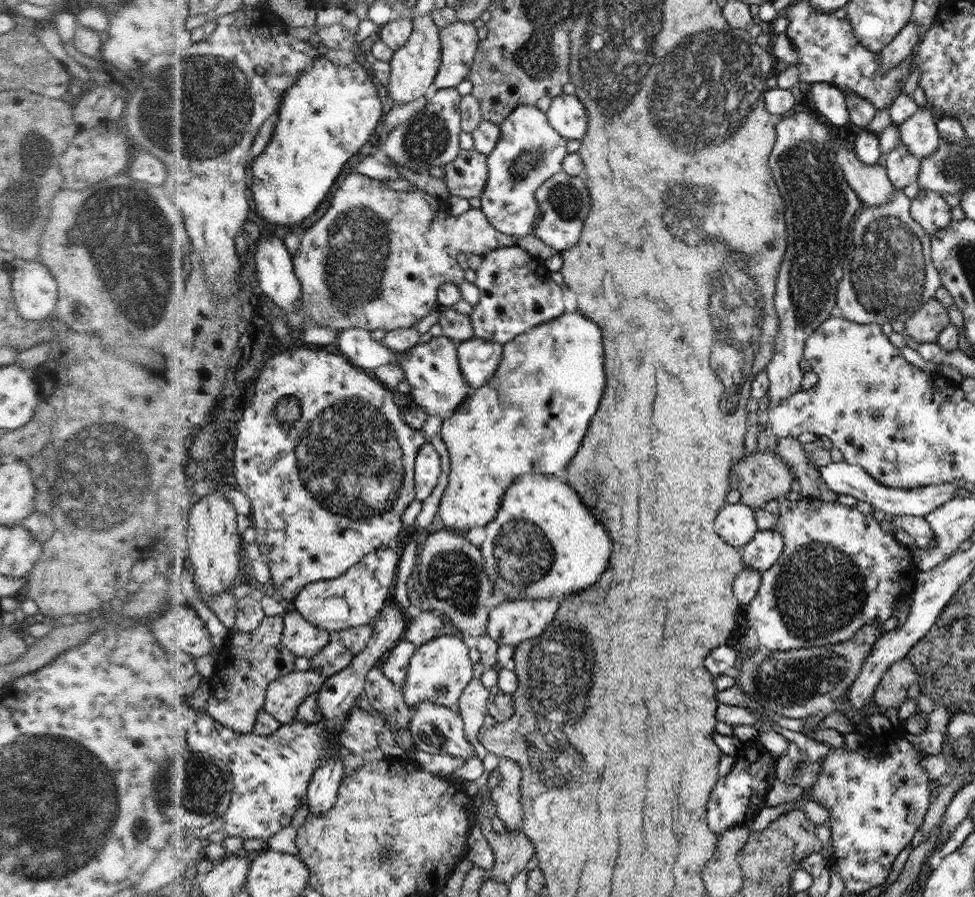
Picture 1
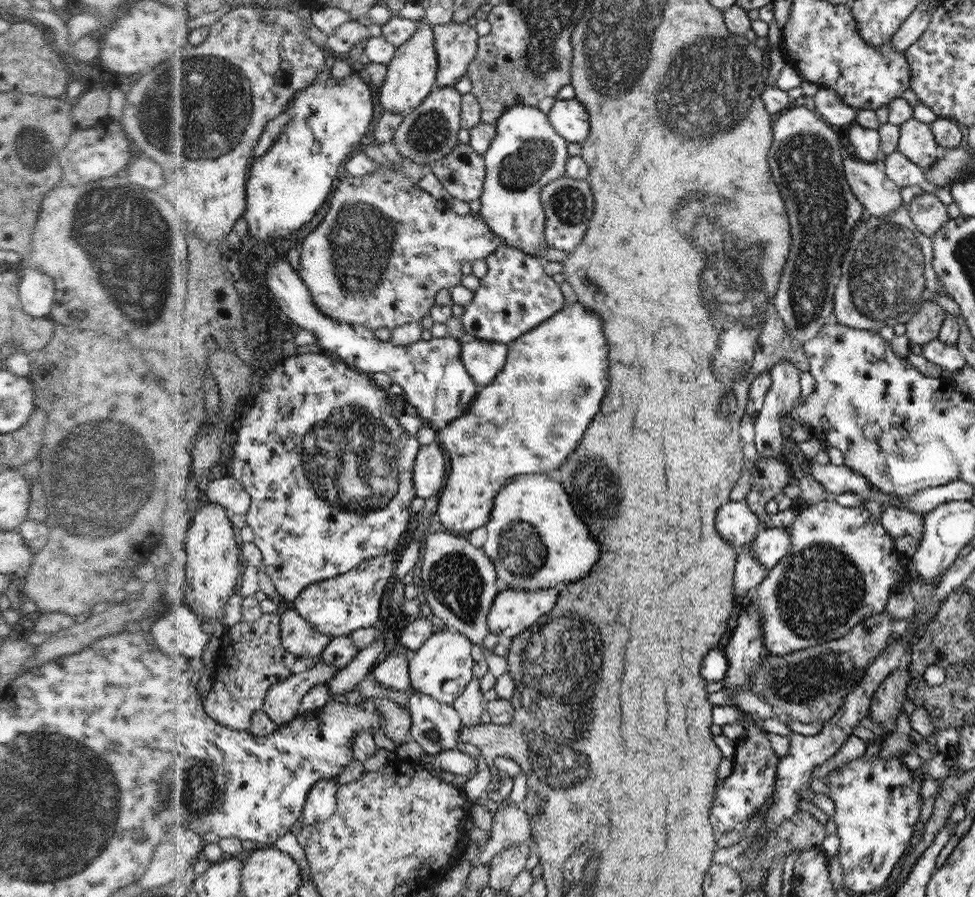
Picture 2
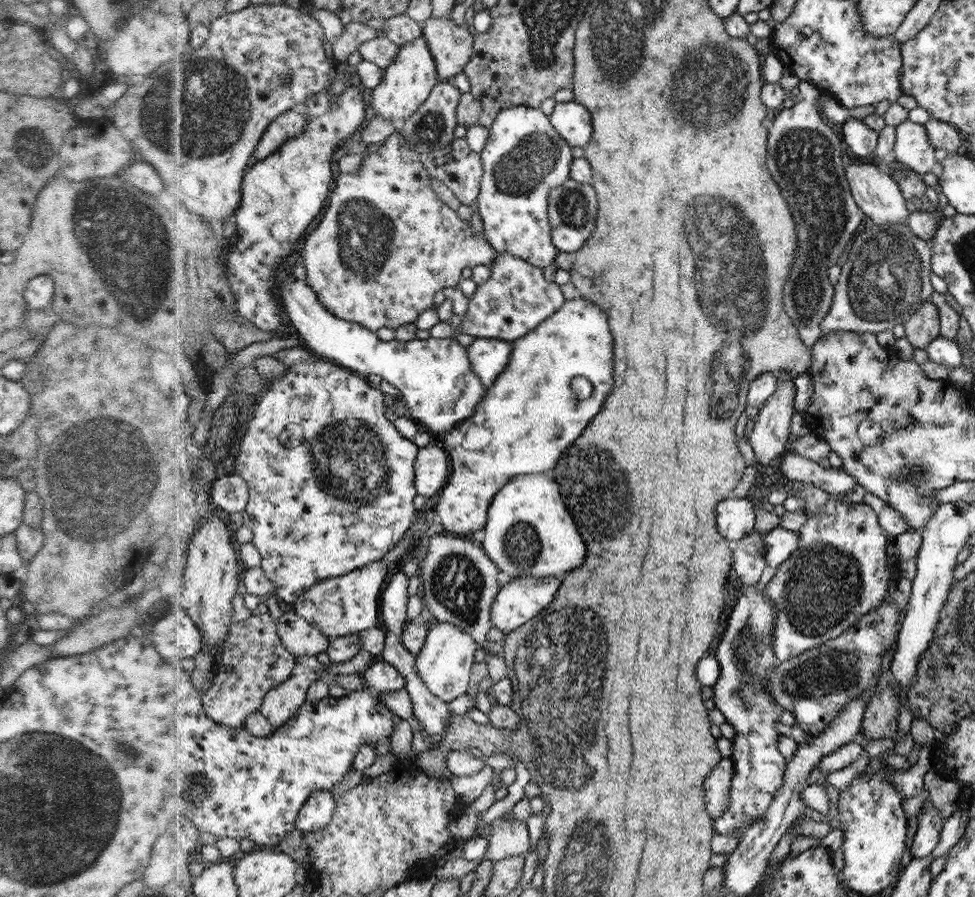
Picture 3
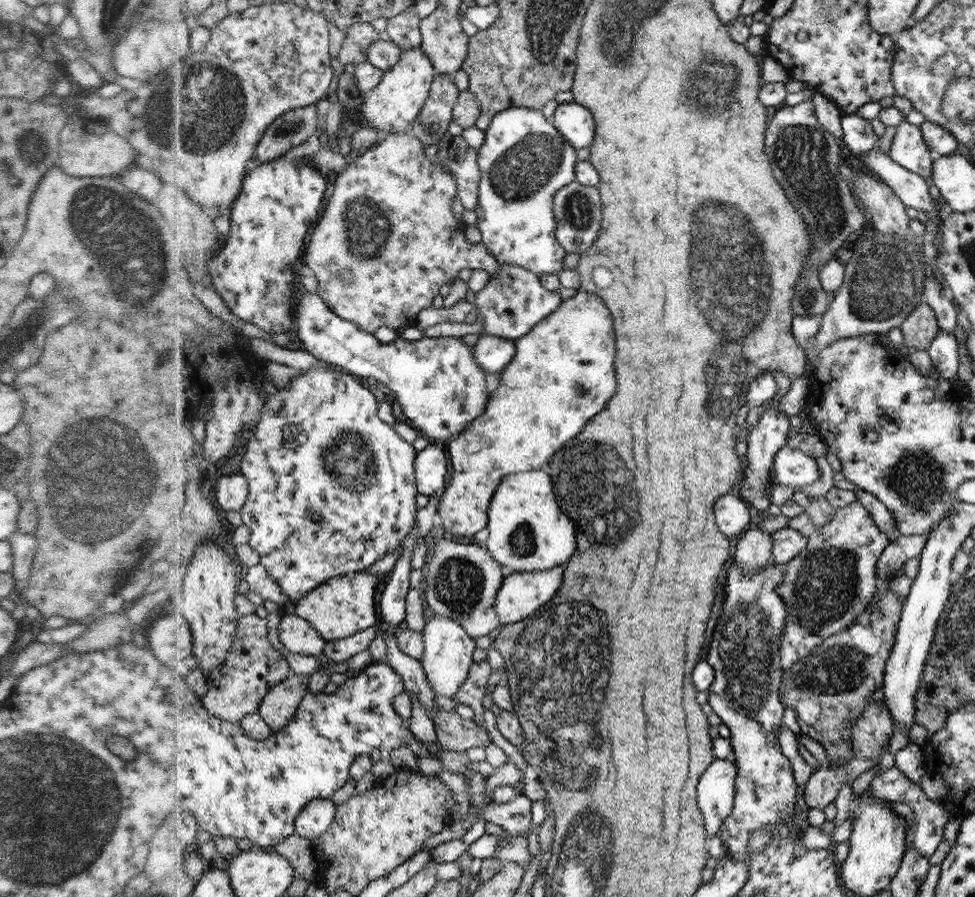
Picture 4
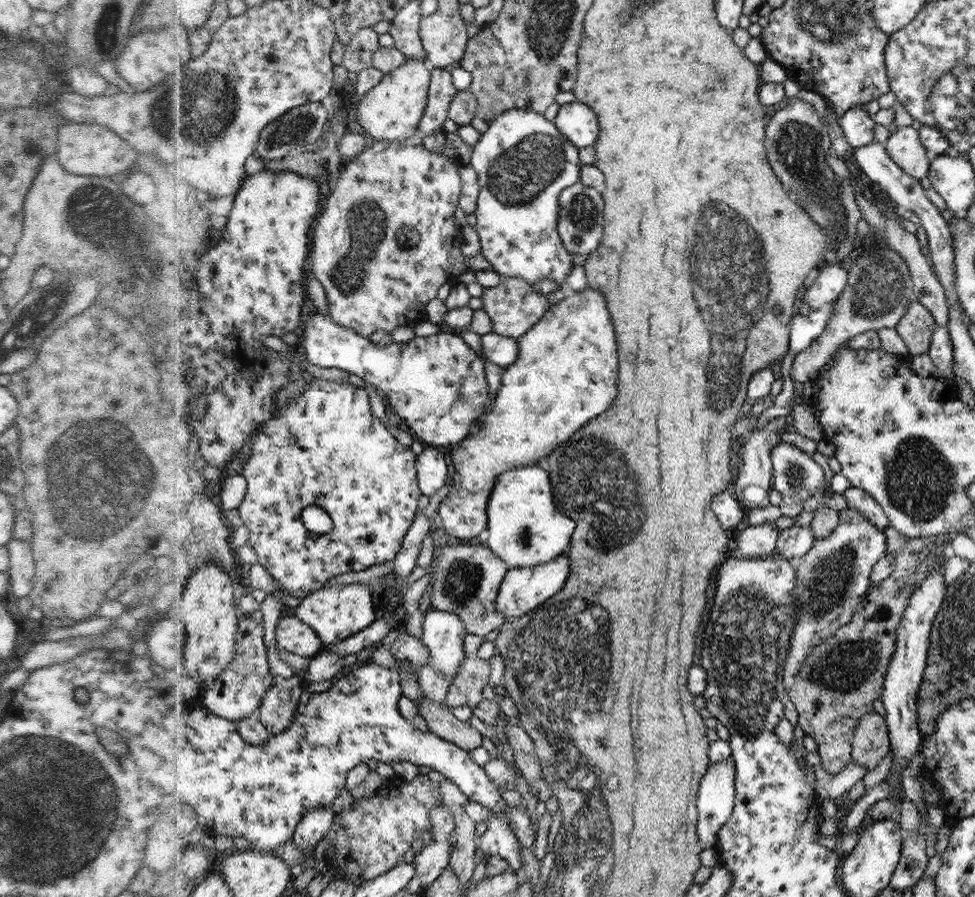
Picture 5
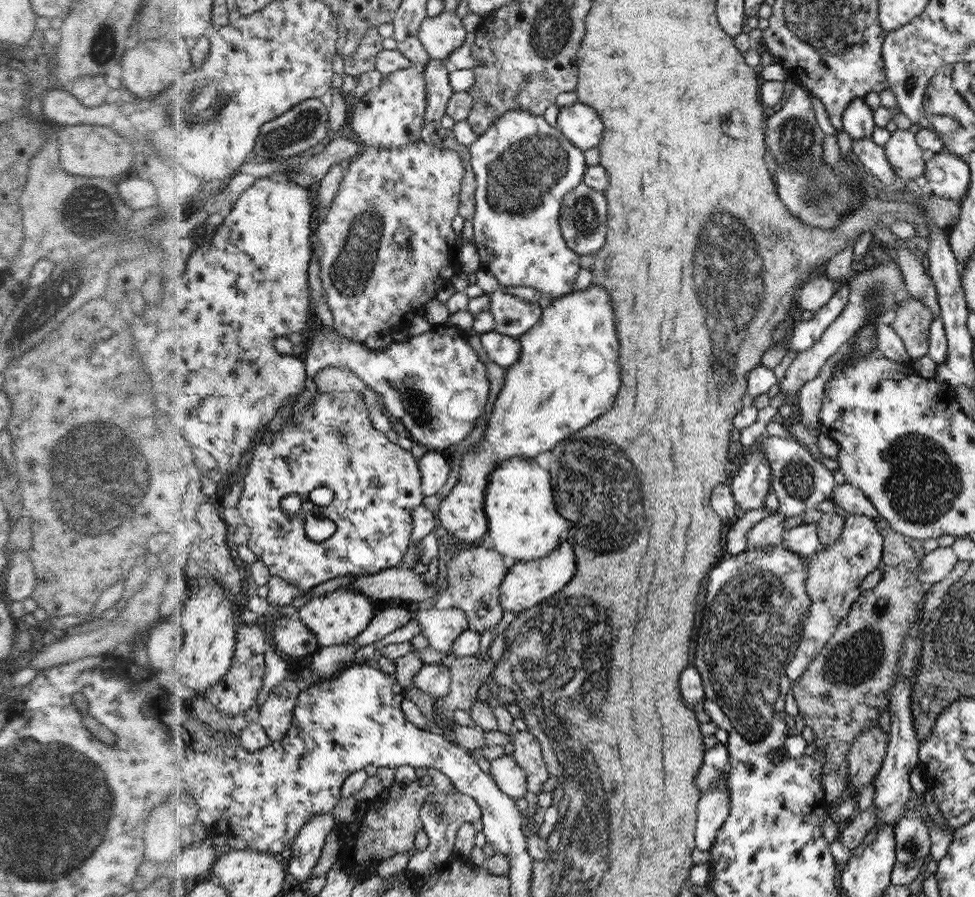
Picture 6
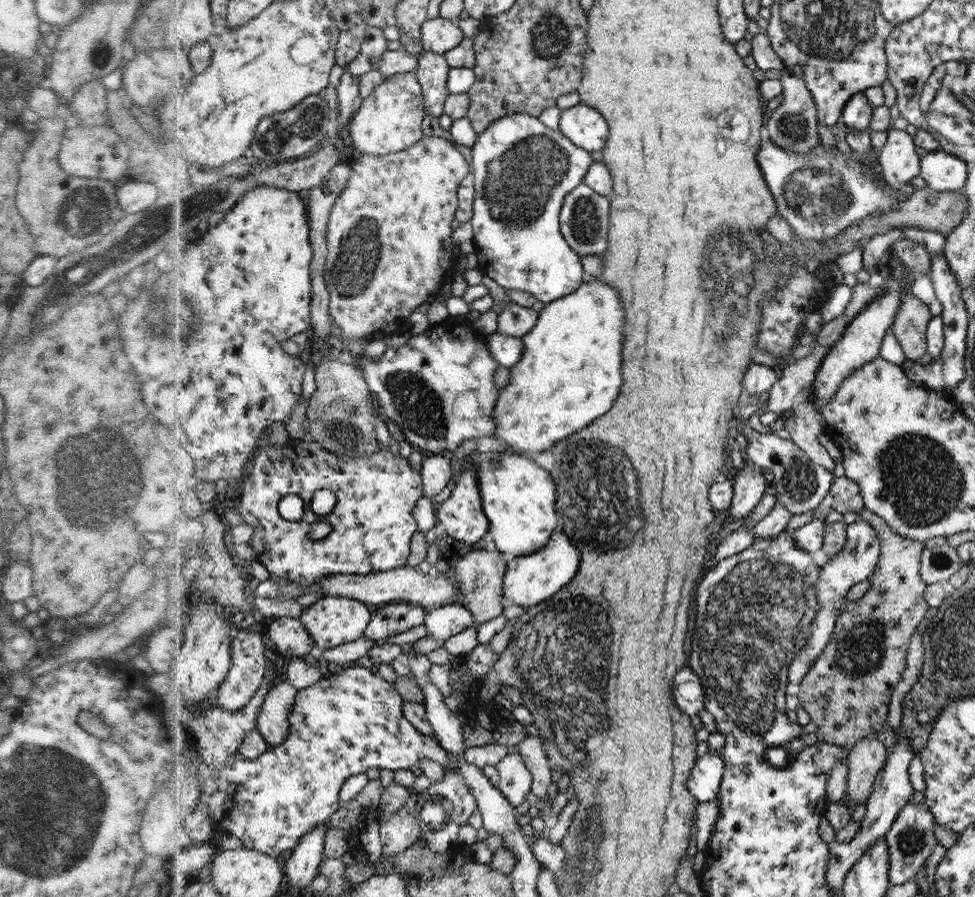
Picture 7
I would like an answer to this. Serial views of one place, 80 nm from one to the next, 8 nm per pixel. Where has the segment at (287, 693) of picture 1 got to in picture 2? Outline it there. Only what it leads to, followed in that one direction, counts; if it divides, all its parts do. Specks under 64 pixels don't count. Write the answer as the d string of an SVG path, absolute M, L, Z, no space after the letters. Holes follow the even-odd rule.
M320 663L313 669L294 674L288 680L275 684L267 694L263 708L280 726L291 723L301 712L306 695L321 684L334 680L340 668Z

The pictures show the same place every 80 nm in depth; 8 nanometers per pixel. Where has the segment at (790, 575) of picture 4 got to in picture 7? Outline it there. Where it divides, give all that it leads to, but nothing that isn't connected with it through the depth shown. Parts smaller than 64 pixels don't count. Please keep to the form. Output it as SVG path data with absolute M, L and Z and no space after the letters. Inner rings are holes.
M861 520L847 526L844 548L838 554L830 556L828 563L821 566L819 579L815 584L819 597L819 610L811 624L809 641L795 655L794 662L791 664L790 675L788 675L790 684L800 684L808 670L814 665L815 660L826 650L827 644L831 642L834 634L835 622L839 614L844 612L850 604L847 600L848 591L851 590L852 586L866 580L876 572L881 554L882 542L874 526Z

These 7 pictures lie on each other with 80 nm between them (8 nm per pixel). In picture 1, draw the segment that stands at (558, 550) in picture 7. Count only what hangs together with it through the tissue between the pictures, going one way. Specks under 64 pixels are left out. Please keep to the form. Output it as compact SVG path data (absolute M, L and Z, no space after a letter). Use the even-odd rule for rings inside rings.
M504 599L488 613L486 635L499 645L516 646L525 640L544 634L555 620L560 600L552 599Z

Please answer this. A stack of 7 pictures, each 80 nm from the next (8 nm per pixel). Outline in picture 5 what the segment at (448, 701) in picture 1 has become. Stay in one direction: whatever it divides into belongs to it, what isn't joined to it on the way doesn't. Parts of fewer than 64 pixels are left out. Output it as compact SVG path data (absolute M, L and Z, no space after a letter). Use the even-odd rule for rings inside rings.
M432 608L423 614L422 628L421 641L430 651L428 666L452 682L466 657L466 625L456 613Z

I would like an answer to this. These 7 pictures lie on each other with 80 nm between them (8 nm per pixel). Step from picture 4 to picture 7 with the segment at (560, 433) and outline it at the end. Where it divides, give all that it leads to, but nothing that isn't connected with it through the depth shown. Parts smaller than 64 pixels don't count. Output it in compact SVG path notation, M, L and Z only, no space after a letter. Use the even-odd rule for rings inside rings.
M593 279L584 283L582 287L570 295L548 303L539 312L536 324L532 327L532 330L527 332L524 336L521 336L523 340L523 353L521 359L511 367L509 384L506 388L499 390L499 399L495 405L494 418L496 422L496 431L494 432L494 437L500 438L500 440L506 442L507 446L505 452L512 454L518 452L532 452L532 454L528 454L529 456L534 455L536 452L542 453L548 451L554 447L556 442L595 423L600 416L610 411L612 404L614 404L614 400L616 400L616 396L618 396L618 392L620 392L620 386L622 386L622 374L620 374L620 364L622 364L622 334L624 334L624 308L622 308L622 300L620 300L617 290L614 290L612 286L599 279ZM474 467L470 468L470 470L461 473L451 491L451 495L439 504L440 508L436 510L436 516L438 516L438 522L446 527L444 530L446 530L447 536L468 544L474 544L490 532L490 525L481 505L483 499L479 491L478 472L475 472Z

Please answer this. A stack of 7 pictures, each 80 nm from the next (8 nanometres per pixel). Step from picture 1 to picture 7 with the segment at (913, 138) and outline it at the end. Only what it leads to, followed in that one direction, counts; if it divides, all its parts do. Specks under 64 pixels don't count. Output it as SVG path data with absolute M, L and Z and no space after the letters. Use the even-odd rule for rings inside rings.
M891 128L887 131L886 144L879 152L879 164L880 172L890 188L894 188L894 190L904 189L905 185L909 184L914 176L920 174L919 166L921 158L916 153L916 149L918 149L918 147L913 141L913 136L906 131Z

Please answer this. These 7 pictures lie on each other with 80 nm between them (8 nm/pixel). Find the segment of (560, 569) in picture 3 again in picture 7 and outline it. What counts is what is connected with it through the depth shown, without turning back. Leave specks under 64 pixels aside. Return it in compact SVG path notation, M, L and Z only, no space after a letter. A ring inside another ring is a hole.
M475 451L464 458L462 470L474 467L478 472L479 491L483 499L482 508L490 525L490 534L496 544L496 548L503 553L506 559L512 560L516 557L528 556L533 552L540 551L547 546L554 535L554 528L558 526L556 516L556 483L552 480L546 470L538 468L532 460L524 458L522 454L509 452L478 452Z

